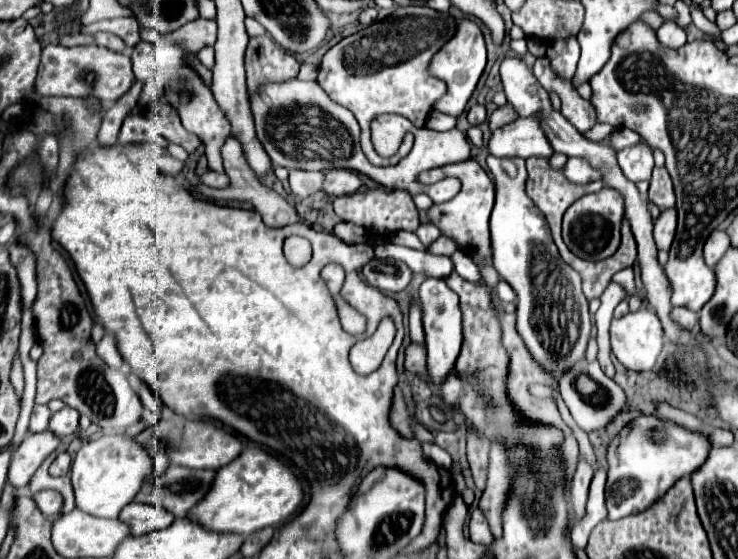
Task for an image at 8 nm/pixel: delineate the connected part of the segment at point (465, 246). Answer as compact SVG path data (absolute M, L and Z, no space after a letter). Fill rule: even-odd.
M465 160L465 162L457 162L457 164L449 164L449 166L441 166L433 168L425 174L421 174L421 182L425 184L433 184L437 180L444 178L459 176L461 180L461 190L455 198L451 198L445 204L433 204L429 208L429 220L441 228L441 232L449 238L453 238L459 246L459 250L473 250L471 258L481 264L481 260L487 260L487 268L481 268L483 280L489 288L495 286L497 282L497 272L491 268L489 264L489 214L493 210L493 200L495 200L495 186L489 180L489 176L485 174L485 170L475 162L475 160Z

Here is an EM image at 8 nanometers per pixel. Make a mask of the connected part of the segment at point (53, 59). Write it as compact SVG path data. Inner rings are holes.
M47 44L41 54L41 66L35 80L39 96L95 96L105 104L117 102L135 82L129 54L111 52L101 46L67 48L61 44Z

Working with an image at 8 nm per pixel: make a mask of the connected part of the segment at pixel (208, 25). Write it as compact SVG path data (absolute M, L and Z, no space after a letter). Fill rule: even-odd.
M197 18L197 20L187 22L181 28L177 28L173 32L173 42L181 48L181 52L197 56L201 48L215 44L215 34L217 34L215 20Z

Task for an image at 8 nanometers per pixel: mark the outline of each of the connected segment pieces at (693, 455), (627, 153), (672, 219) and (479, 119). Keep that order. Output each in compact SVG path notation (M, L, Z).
M643 416L635 420L627 430L623 430L611 444L607 452L609 460L609 482L605 494L607 518L621 520L631 514L647 510L659 494L665 494L669 486L681 476L689 476L709 452L707 436L693 434L675 424L663 424L659 418Z
M631 146L631 148L623 148L617 152L617 160L619 166L623 170L623 174L631 180L631 182L641 182L641 180L649 180L651 178L651 170L653 170L653 154L647 146Z
M663 210L661 216L655 220L655 230L653 230L657 250L669 250L669 246L675 238L675 226L677 226L677 212Z
M475 104L475 106L467 112L467 120L469 120L471 126L479 126L479 124L483 124L483 122L487 120L487 110L485 110L485 106Z

